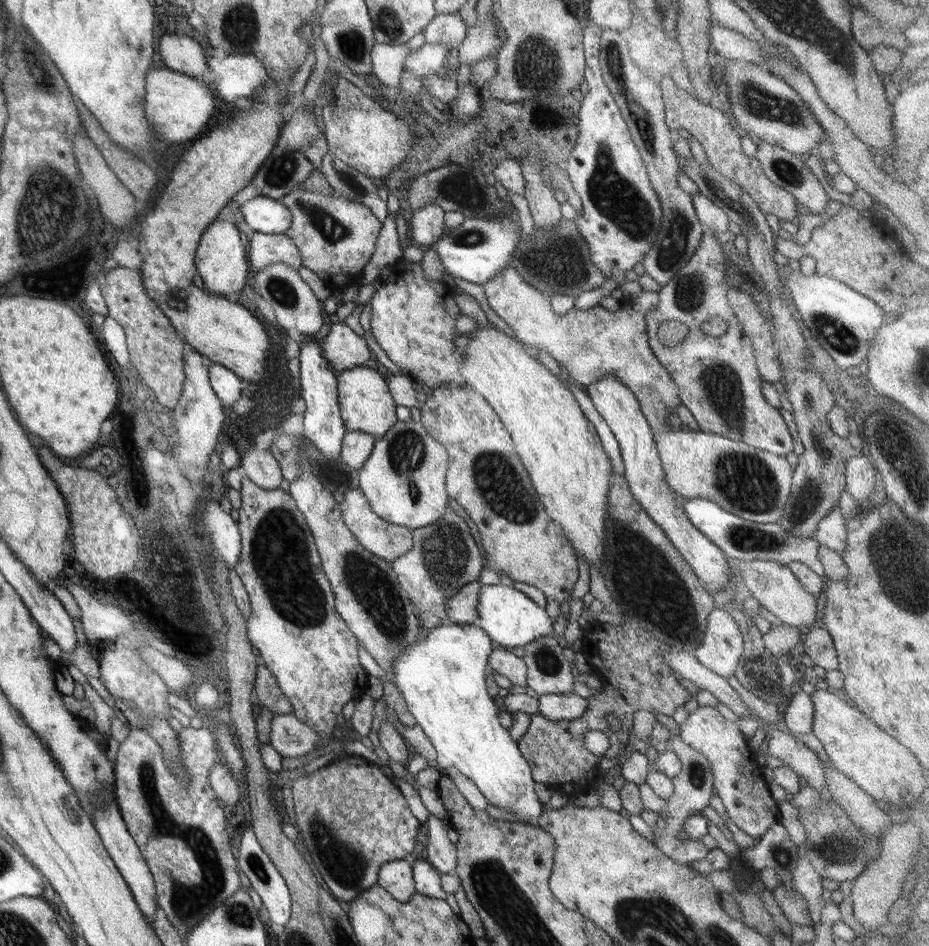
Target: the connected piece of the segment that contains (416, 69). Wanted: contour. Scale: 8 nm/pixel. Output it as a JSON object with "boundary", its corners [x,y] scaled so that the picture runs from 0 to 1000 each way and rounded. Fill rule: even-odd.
{"boundary":[[[457,45],[447,54],[441,54],[436,63],[434,63],[434,75],[440,75],[451,84],[457,79],[475,77],[476,69],[485,57],[477,45],[460,47]]]}

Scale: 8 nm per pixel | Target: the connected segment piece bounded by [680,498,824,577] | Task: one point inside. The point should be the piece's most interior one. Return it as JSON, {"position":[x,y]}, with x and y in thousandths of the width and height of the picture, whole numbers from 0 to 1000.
{"position":[798,571]}

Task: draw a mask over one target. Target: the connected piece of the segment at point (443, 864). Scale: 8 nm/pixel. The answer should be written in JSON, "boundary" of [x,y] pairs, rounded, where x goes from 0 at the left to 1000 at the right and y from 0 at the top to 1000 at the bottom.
{"boundary":[[[461,860],[460,867],[454,872],[459,875],[460,885],[460,890],[455,899],[456,908],[470,922],[488,924],[491,915],[490,892],[483,889],[475,867],[466,860]]]}

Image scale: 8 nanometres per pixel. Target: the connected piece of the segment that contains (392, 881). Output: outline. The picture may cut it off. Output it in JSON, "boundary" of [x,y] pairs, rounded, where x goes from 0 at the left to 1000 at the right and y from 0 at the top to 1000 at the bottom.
{"boundary":[[[440,908],[413,911],[407,920],[406,933],[427,953],[438,953],[447,944]]]}

